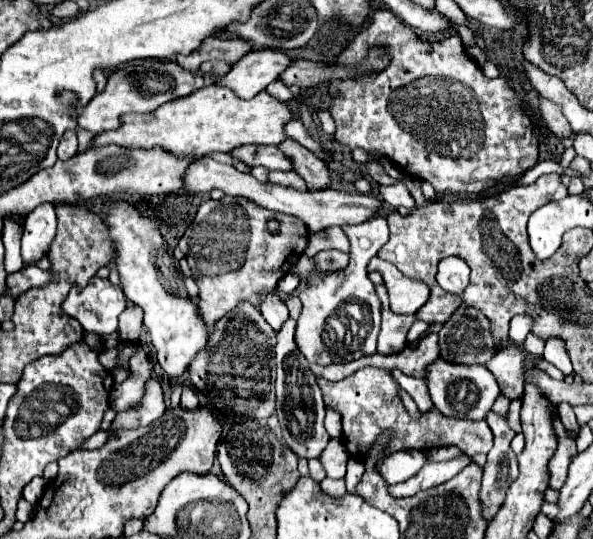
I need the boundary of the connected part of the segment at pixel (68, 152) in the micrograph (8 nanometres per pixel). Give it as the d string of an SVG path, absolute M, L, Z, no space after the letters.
M68 130L58 146L58 160L70 160L78 152L78 142L76 142L76 130Z

